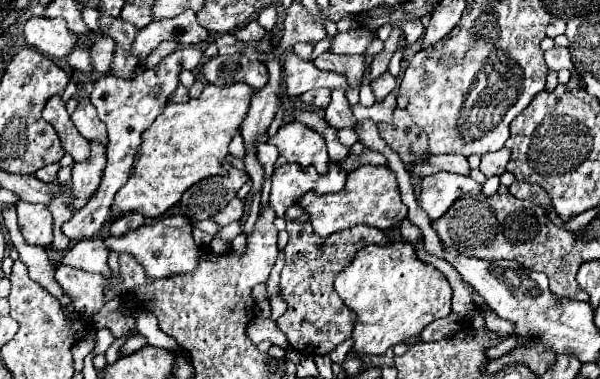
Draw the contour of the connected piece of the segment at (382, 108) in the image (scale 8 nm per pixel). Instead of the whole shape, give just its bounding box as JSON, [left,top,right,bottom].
[353,93,397,123]

